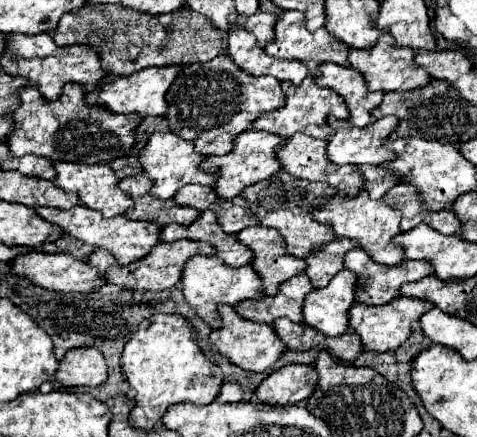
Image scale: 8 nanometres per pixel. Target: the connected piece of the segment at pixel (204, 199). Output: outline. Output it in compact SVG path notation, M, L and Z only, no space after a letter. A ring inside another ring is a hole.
M188 184L182 186L176 192L176 198L172 198L178 206L190 206L196 210L208 210L212 206L216 206L218 196L214 194L214 190L210 186L198 186L198 184Z

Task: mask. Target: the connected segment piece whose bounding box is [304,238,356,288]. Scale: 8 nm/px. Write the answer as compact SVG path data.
M338 238L328 242L328 246L320 246L320 250L312 250L306 262L304 274L310 278L314 288L322 288L330 282L330 278L342 270L342 260L348 250L356 248L356 242L350 238Z

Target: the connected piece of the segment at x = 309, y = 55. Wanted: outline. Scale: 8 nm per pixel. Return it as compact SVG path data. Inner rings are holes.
M296 10L282 12L282 16L276 20L274 34L276 34L276 40L272 40L264 46L266 54L274 56L274 58L284 58L284 60L300 60L308 66L312 76L318 74L318 66L322 62L334 62L334 64L344 64L344 66L350 64L346 58L348 46L340 44L332 34L328 34L326 28L318 28L316 32L308 32L304 28L304 14L298 14Z

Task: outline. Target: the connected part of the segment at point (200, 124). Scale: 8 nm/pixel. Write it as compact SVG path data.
M218 54L206 64L184 66L172 82L168 94L168 124L170 132L194 142L198 154L228 154L236 134L250 128L250 124L264 112L284 106L280 82L272 76L248 76L228 54Z

